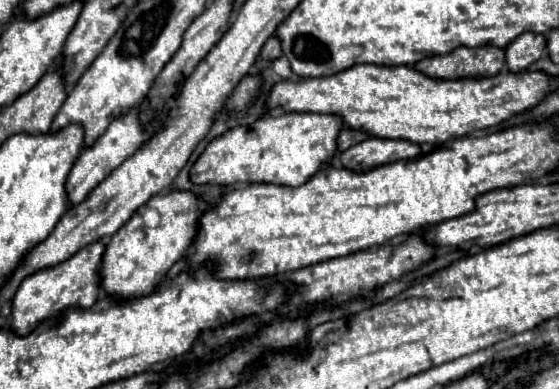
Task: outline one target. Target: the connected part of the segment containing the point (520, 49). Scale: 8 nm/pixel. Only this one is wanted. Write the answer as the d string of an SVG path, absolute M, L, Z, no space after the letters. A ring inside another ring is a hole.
M524 32L520 38L516 38L512 44L506 46L506 68L508 72L524 72L532 62L536 62L542 56L542 36ZM518 56L520 60L514 60Z

